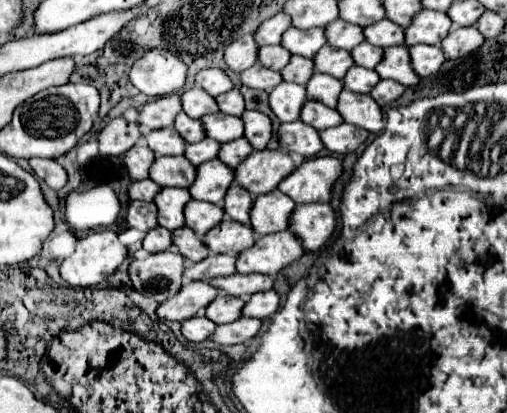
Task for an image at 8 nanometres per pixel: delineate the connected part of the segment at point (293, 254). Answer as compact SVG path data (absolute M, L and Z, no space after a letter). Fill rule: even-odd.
M290 231L270 233L258 237L252 247L238 253L236 271L238 273L262 273L262 275L276 275L282 267L290 265L292 261L300 259L304 249L296 235Z

